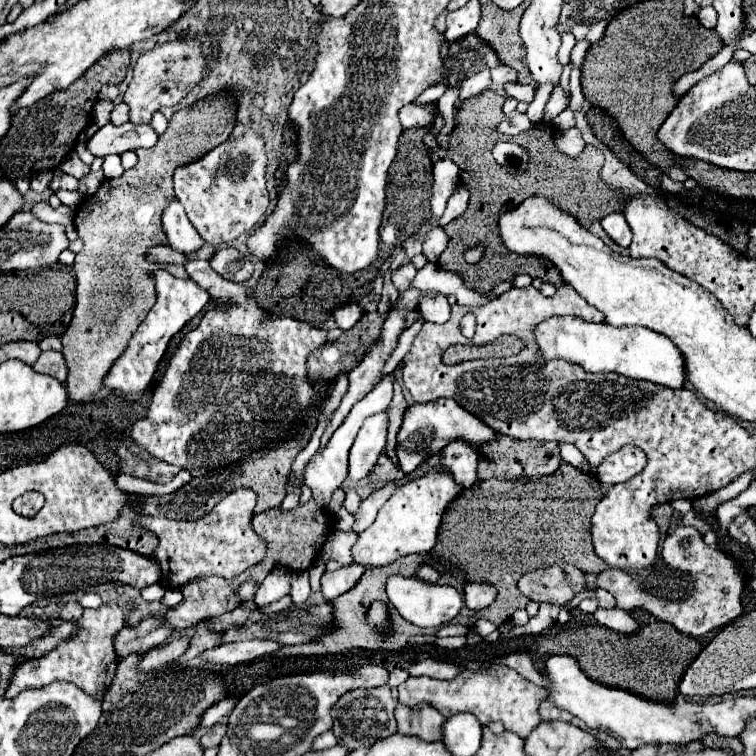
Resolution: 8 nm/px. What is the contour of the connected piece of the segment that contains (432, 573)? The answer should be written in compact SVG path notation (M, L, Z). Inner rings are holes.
M422 565L422 567L416 571L416 577L422 579L422 581L426 581L426 583L436 583L436 581L438 581L438 573L436 573L436 569L430 567L430 565Z

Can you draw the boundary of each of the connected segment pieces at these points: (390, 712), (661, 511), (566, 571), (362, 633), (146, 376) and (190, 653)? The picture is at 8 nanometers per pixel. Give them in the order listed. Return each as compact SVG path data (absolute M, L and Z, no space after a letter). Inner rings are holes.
M386 685L374 687L374 689L348 691L348 695L342 695L338 703L332 707L332 719L334 719L332 731L338 743L344 743L350 749L358 749L358 747L370 747L378 739L390 737L392 733L396 733L394 707L396 707L394 699Z
M658 503L652 507L652 519L656 523L662 523L662 529L666 531L668 529L668 521L670 521L670 515L672 515L672 507L668 503Z
M552 565L526 573L518 581L518 587L532 601L562 605L584 589L584 573L572 565Z
M411 554L402 556L394 563L390 565L382 565L382 567L374 567L374 569L366 569L366 573L360 577L360 581L356 583L356 587L352 587L352 591L336 597L334 601L330 601L332 605L332 623L330 623L330 631L328 635L322 635L320 639L316 641L310 641L310 643L302 643L302 645L284 645L280 647L278 651L274 651L270 657L310 657L310 655L328 655L328 653L348 653L352 649L368 649L368 650L399 650L406 645L408 637L410 635L436 635L440 627L434 627L434 629L420 629L418 625L412 625L405 619L402 619L402 615L398 613L394 605L390 605L388 601L388 595L386 595L386 579L390 575L404 575L404 577L410 577L412 571L416 571L416 567L420 567L420 561L418 561L417 554ZM372 601L384 601L388 607L390 607L390 615L392 615L392 623L394 623L394 629L396 629L396 635L392 639L381 639L378 632L372 629L370 625L366 625L366 611L370 607Z
M162 269L154 271L152 279L154 279L154 285L156 285L156 303L148 311L148 315L140 323L140 327L136 329L134 337L130 339L128 349L112 365L112 371L108 373L108 379L106 379L108 389L118 389L119 392L124 394L146 391L148 385L154 379L158 363L160 363L172 335L178 333L210 301L210 295L204 289L200 289L192 279L184 281L184 279L178 279L178 277L174 277L174 275L170 275L168 271L162 271Z
M200 623L196 635L194 635L191 640L189 649L180 658L174 661L174 663L177 665L183 664L183 666L185 666L187 661L199 656L200 653L206 651L206 649L216 647L216 645L220 645L220 635L214 633L214 631L210 631L210 629L206 629L206 627L202 627L202 623Z

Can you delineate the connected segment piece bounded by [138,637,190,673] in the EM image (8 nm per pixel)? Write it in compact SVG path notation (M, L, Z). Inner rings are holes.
M182 637L182 639L172 639L170 643L148 651L148 653L138 661L138 671L140 671L140 673L150 673L150 671L158 669L160 665L166 665L166 663L174 661L176 657L180 657L180 655L188 649L188 643L190 643L190 639Z

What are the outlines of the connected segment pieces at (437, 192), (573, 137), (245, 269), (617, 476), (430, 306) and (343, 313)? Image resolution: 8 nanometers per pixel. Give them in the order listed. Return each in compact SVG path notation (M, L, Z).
M440 159L434 163L434 195L432 195L432 213L442 215L446 209L446 201L456 187L456 179L460 179L460 169L456 163L448 159Z
M572 127L568 131L556 131L554 133L554 143L556 143L556 149L560 153L566 153L568 157L578 157L584 149L582 135L576 127Z
M224 247L224 249L214 251L214 255L210 257L208 263L218 275L222 275L230 281L236 281L236 283L248 281L254 273L254 265L248 259L248 255L238 251L236 247Z
M624 445L620 451L608 455L608 459L602 461L602 465L598 467L598 479L602 483L612 483L612 485L624 483L634 475L638 475L646 467L646 463L648 459L644 451L632 445Z
M422 295L418 301L418 307L420 307L422 315L432 323L442 323L450 317L450 303L444 295L438 295L438 297Z
M348 303L342 309L334 311L334 319L340 329L350 329L362 317L362 313L364 313L364 309L360 309L358 303Z

